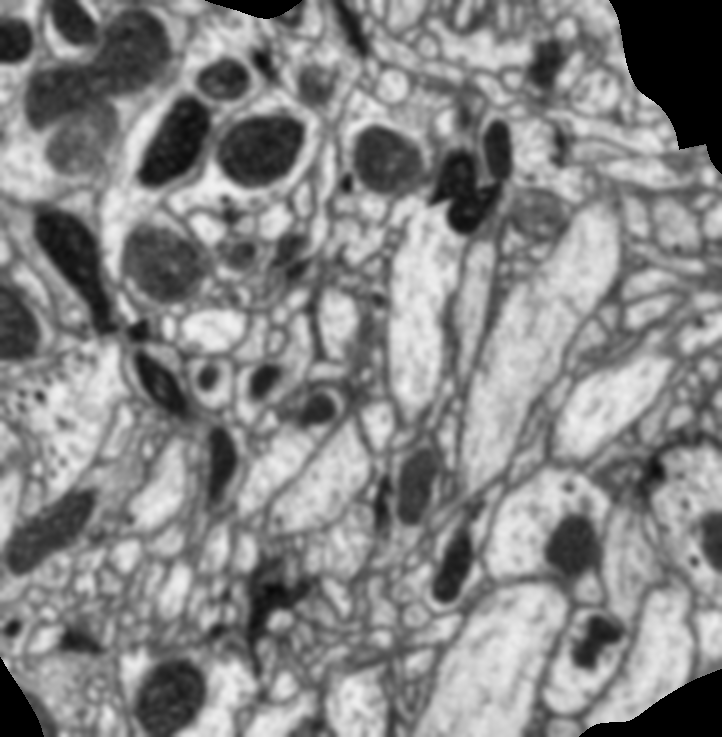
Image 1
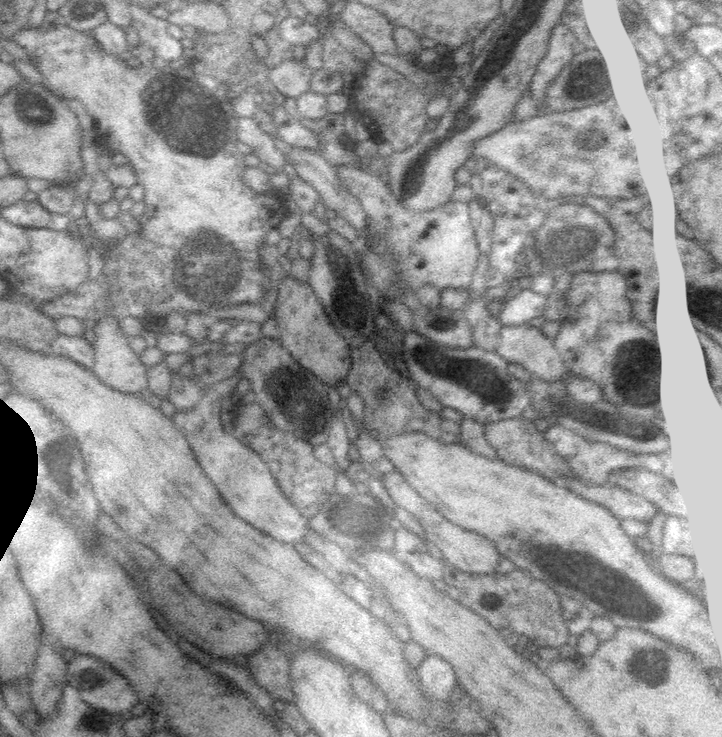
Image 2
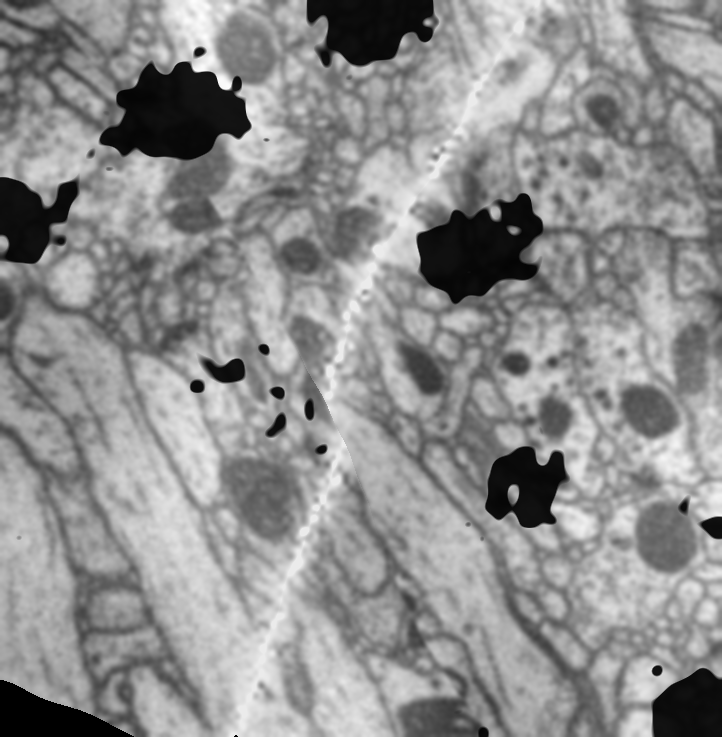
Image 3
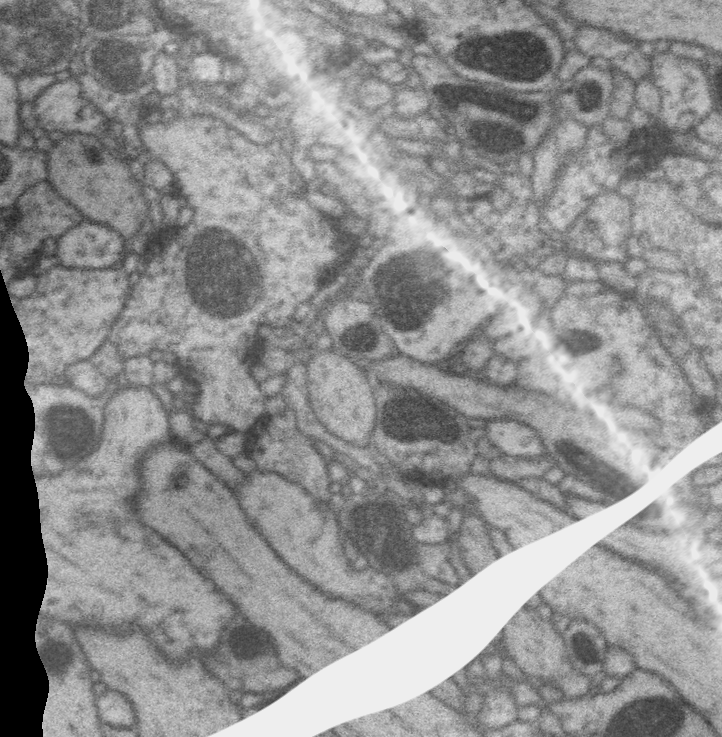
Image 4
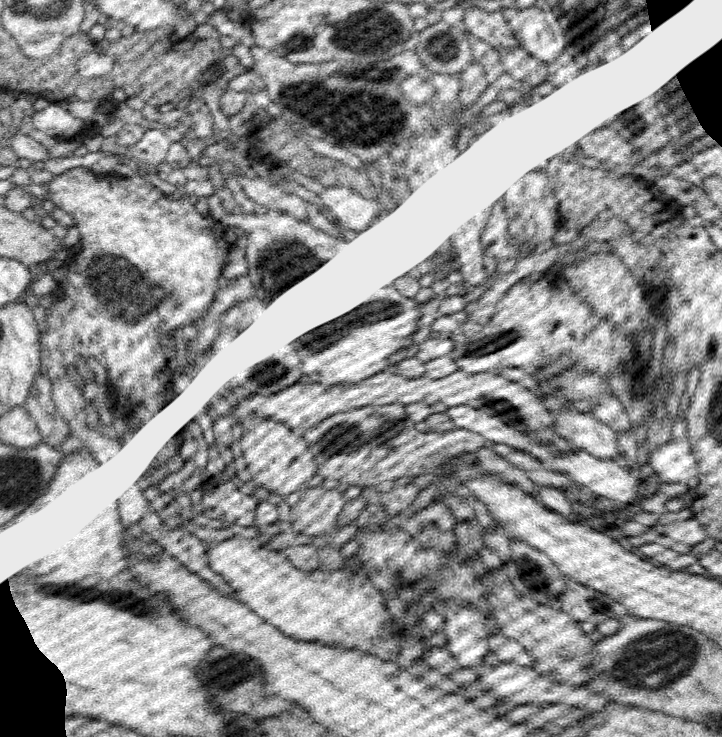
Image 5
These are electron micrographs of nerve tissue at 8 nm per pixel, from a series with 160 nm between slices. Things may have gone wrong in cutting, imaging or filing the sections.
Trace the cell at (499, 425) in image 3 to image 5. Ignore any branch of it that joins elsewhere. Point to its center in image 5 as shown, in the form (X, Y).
(588, 433)

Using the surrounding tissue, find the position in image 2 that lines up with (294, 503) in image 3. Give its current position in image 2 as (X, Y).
(383, 509)

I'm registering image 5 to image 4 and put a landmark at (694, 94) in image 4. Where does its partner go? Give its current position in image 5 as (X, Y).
(546, 33)

